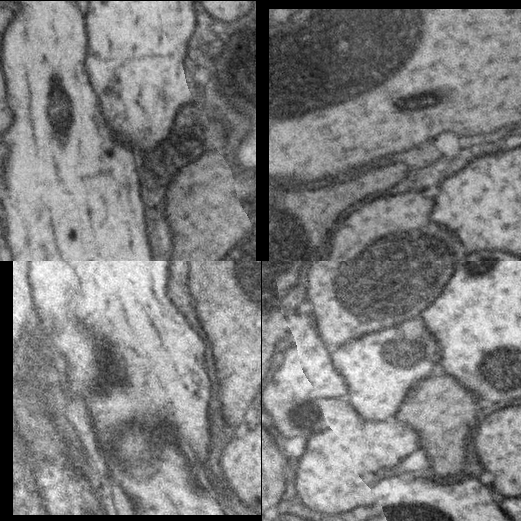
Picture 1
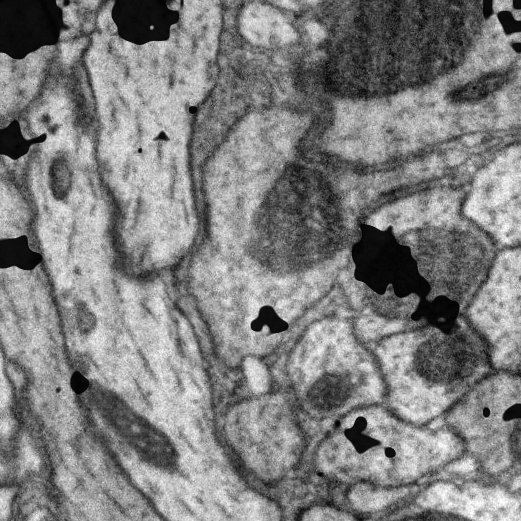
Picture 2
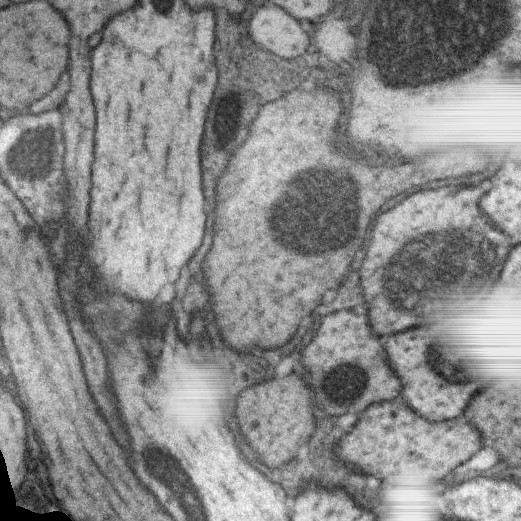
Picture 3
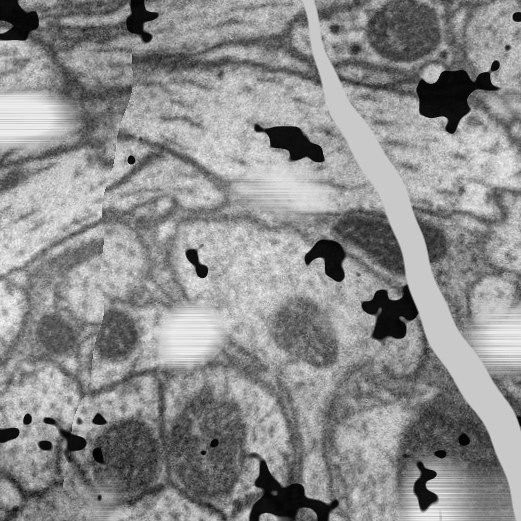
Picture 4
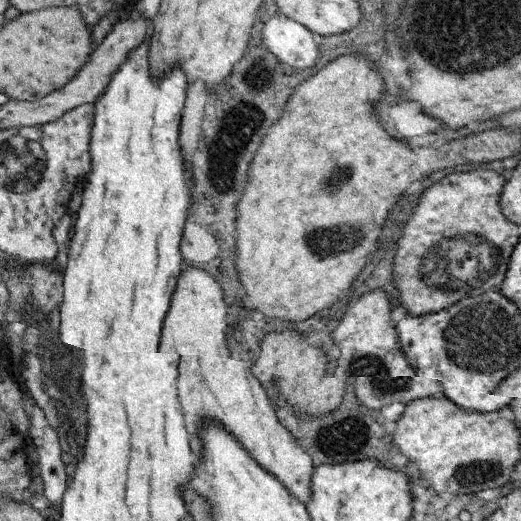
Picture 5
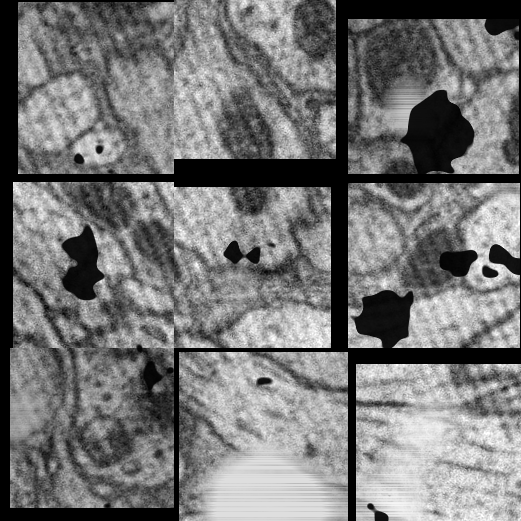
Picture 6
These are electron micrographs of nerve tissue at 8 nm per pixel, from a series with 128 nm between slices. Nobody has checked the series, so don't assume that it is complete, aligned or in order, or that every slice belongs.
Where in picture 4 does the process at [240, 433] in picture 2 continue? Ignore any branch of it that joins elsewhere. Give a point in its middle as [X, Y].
[107, 260]

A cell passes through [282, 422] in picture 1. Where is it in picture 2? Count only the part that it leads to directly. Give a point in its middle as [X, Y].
[332, 373]

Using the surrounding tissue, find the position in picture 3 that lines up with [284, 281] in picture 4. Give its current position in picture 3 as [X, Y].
[286, 222]

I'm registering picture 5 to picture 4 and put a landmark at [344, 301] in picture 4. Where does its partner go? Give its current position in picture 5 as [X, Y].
[286, 158]

